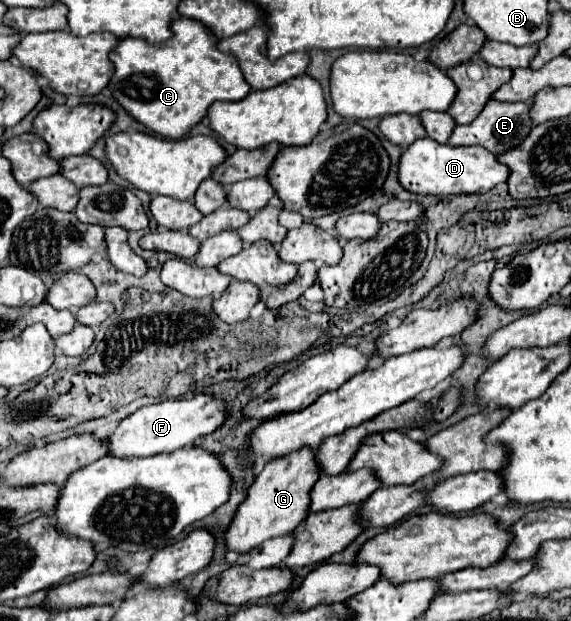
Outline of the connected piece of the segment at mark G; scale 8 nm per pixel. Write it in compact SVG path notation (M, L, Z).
M303 446L297 452L267 462L265 468L257 474L257 480L249 488L245 502L239 506L235 520L227 530L227 548L237 554L243 554L253 548L259 548L269 538L283 536L301 526L309 516L309 492L319 476L321 472L315 458L315 450L311 450L309 446Z

